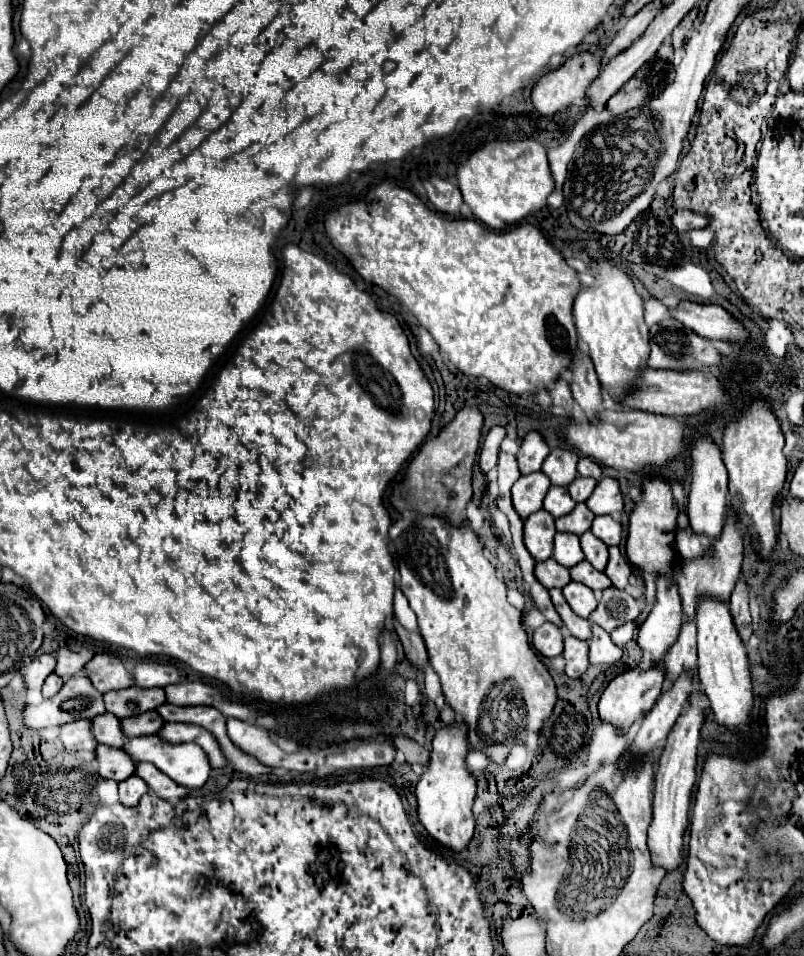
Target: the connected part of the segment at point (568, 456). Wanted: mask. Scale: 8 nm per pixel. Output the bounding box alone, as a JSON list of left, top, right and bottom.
[541,448,579,486]

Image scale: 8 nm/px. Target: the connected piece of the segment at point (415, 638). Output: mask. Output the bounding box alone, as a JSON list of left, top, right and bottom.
[393,620,427,668]

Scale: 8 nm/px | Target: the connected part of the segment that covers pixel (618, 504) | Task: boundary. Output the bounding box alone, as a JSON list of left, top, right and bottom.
[585,478,623,516]

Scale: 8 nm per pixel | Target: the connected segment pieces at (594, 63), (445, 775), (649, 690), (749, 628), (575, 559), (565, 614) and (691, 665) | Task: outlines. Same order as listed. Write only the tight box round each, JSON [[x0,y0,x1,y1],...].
[[531,52,601,116],[417,720,477,850],[599,664,665,734],[729,580,753,642],[553,534,583,568],[549,588,591,640],[663,620,697,686]]

